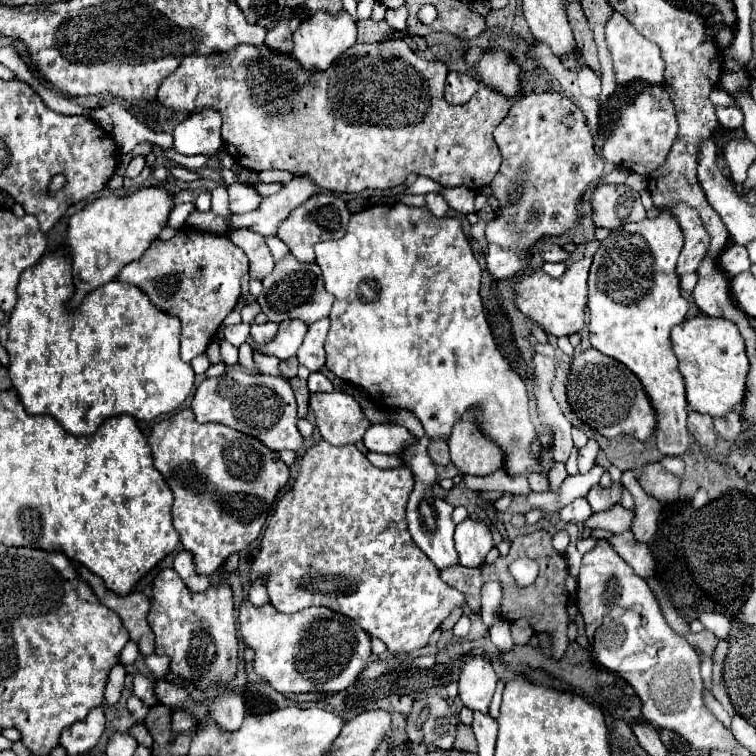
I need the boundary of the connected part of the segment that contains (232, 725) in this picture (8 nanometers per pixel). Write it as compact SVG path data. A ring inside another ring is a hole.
M233 690L233 692L223 692L217 694L215 698L207 700L207 712L209 716L223 726L225 730L237 730L243 722L243 714L245 714L245 704L243 704L243 696Z

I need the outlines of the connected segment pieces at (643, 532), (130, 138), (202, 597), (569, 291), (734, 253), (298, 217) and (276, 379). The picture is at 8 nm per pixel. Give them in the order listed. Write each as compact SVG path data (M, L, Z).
M625 470L621 476L621 484L631 492L635 498L635 520L631 532L635 534L637 542L649 542L657 532L657 520L661 512L661 502L645 494L645 490L639 486L639 480L633 470Z
M103 94L105 100L99 102L99 106L95 106L91 112L95 110L105 110L111 116L113 122L113 140L117 142L121 154L131 152L139 142L151 142L161 146L163 150L173 150L173 136L169 132L151 132L149 128L145 128L143 122L135 120L119 102L111 100L111 94Z
M163 568L153 580L153 602L149 626L155 634L155 654L171 658L171 672L207 688L227 682L237 670L237 626L233 610L233 592L227 582L213 582L205 592L187 590L173 568Z
M583 258L579 262L573 262L563 276L549 278L543 270L537 270L533 274L523 274L515 282L515 302L517 308L523 310L529 318L533 318L537 324L543 326L545 332L551 332L553 336L567 336L573 332L581 332L585 326L583 310L587 306L587 272L591 266L591 258Z
M733 244L733 246L725 248L721 258L719 258L719 266L729 276L737 276L739 272L749 270L751 268L751 260L747 258L747 248L739 246L739 244Z
M319 192L315 196L311 196L307 202L303 202L295 212L291 212L283 224L279 226L279 238L289 246L291 254L299 260L299 262L315 262L315 254L313 254L313 246L321 240L337 240L345 234L347 222L351 212L345 206L345 200L339 194L329 194L329 192Z
M229 370L217 378L205 378L191 400L197 422L217 422L239 432L251 434L271 450L303 452L303 438L297 430L297 402L289 382L281 376L249 374L245 370Z

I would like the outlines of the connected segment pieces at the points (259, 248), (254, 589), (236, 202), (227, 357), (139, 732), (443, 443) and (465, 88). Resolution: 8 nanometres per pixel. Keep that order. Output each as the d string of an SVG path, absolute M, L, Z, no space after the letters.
M235 228L233 232L227 234L229 240L239 246L247 258L249 258L249 278L251 280L261 280L273 270L273 258L271 252L265 244L265 238L247 230L247 228Z
M263 578L251 582L251 588L249 588L249 600L255 604L255 606L263 606L267 604L267 584Z
M245 184L229 186L229 208L233 214L253 212L261 204L261 200L263 196L253 186L245 186Z
M227 340L221 342L221 358L223 358L223 362L225 362L227 366L237 364L237 348L235 348L233 344L229 344Z
M135 724L129 732L133 734L133 738L135 738L141 746L147 746L147 748L153 746L153 738L151 738L151 734L147 732L147 728L145 728L143 724Z
M433 438L429 444L429 456L435 464L445 466L449 464L449 448L447 448L447 440L445 438Z
M449 72L447 84L445 84L445 100L449 104L465 104L473 98L477 90L479 90L479 82L473 76Z

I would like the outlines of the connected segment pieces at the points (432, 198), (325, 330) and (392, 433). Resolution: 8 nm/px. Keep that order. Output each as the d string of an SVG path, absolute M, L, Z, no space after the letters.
M425 194L425 202L427 202L427 208L435 214L435 216L445 216L449 204L447 200L441 196L441 194Z
M329 318L317 320L309 326L309 332L297 352L299 364L307 366L311 372L319 372L325 366L325 338L329 334Z
M375 424L367 430L363 438L369 452L401 456L407 448L415 446L419 440L405 426L399 424Z

